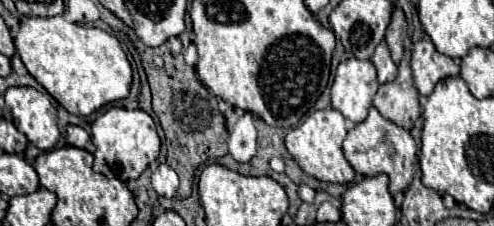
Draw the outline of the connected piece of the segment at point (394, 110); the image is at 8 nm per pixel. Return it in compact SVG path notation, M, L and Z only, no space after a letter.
M405 52L401 58L397 78L379 86L373 98L373 106L381 112L383 118L399 124L405 130L411 130L415 122L421 118L419 94L413 84L409 66L409 52Z

